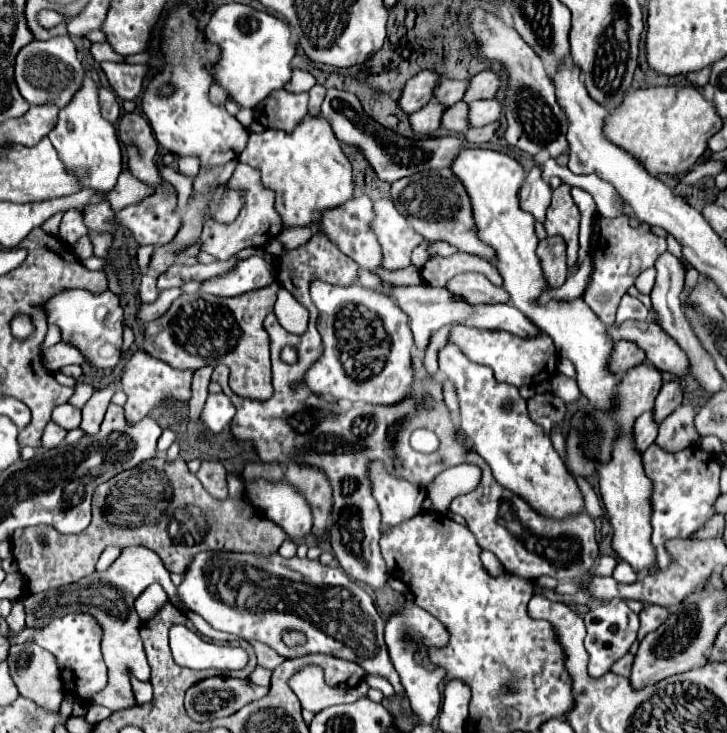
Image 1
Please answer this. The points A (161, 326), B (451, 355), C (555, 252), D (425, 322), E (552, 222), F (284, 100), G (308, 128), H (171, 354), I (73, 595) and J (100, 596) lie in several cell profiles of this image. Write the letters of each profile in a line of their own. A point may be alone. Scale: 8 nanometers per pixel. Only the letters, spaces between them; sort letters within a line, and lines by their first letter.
A H
B
C
D
E
F
G
I J

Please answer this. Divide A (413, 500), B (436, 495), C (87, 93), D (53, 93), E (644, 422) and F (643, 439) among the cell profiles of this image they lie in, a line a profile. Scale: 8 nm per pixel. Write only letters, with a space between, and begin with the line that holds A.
A
B
C
D
E F

